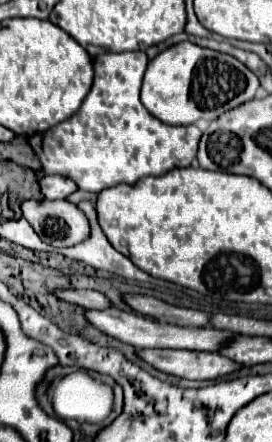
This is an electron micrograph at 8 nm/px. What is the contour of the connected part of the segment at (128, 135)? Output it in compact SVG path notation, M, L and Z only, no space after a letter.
M106 52L94 58L94 82L80 110L72 118L52 126L52 130L46 132L46 142L44 142L44 134L40 136L34 134L28 138L28 144L32 146L32 150L36 152L42 164L40 172L36 172L38 180L48 174L60 174L66 178L72 178L80 190L98 194L100 190L110 188L110 180L112 180L112 186L122 182L136 184L136 180L144 176L158 176L172 168L190 166L190 162L196 156L198 140L202 132L198 130L196 124L188 124L188 126L164 124L142 106L140 84L142 84L146 66L148 66L148 58L144 52L120 52L120 54Z

